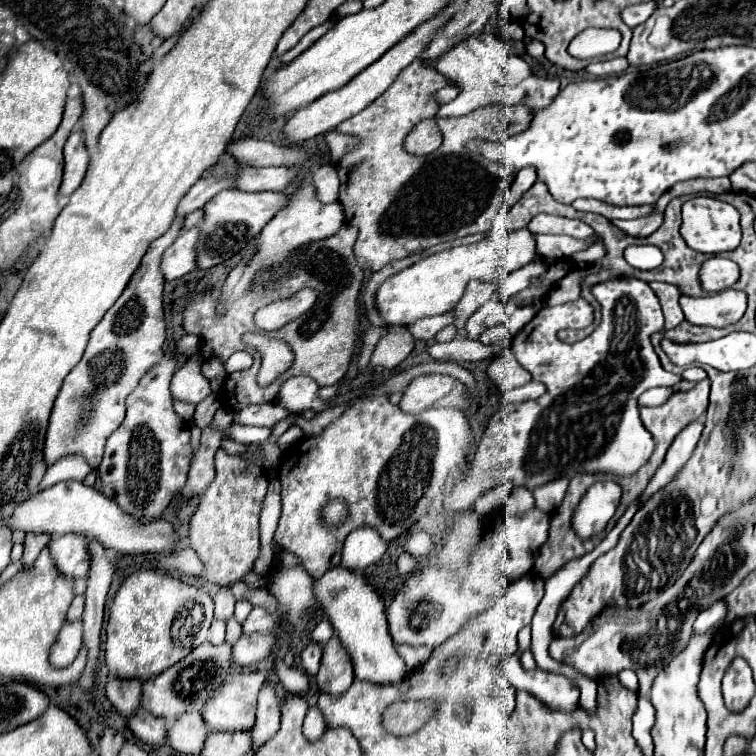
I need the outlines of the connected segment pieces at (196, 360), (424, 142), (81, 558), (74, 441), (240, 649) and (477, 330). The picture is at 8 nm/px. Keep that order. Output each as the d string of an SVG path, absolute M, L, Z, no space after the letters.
M192 355L182 369L178 369L172 377L172 397L180 399L180 401L188 401L188 403L198 403L204 397L208 397L212 393L208 379L200 373L200 365L204 363L204 359L200 355Z
M424 119L410 131L410 135L404 141L404 147L412 155L428 155L436 151L440 143L442 143L442 133L436 125L436 119Z
M68 533L54 537L50 541L50 555L56 563L56 569L66 579L80 579L88 573L88 549L86 549L86 537Z
M176 219L162 237L152 241L146 255L142 257L140 267L128 281L118 301L108 309L106 317L90 333L90 341L82 361L64 379L46 433L44 455L48 465L56 463L64 455L80 453L90 463L90 467L98 467L108 437L124 421L126 397L132 393L138 381L164 357L164 349L162 349L166 341L166 319L162 305L164 279L158 265L162 253L180 235L182 221L184 219Z
M250 635L240 637L232 647L232 661L242 667L250 667L270 655L270 649L276 643L276 635Z
M490 299L468 319L466 323L468 339L478 339L484 327L492 327L498 323L506 323L506 309L498 299Z

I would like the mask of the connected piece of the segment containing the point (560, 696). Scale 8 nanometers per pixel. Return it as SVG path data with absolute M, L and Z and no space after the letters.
M510 655L504 661L504 677L516 687L524 689L532 697L536 697L550 711L572 713L578 707L580 689L566 675L544 673L544 669L536 667L532 671L524 671L520 667L518 655Z

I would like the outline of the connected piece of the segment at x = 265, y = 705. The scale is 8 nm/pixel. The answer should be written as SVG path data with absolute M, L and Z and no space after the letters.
M270 681L264 683L258 697L258 709L256 709L256 723L250 729L252 745L260 747L266 741L270 741L276 731L280 729L280 697L276 695L276 689Z

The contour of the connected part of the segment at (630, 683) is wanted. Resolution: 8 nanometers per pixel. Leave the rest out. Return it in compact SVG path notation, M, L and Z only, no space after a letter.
M624 669L624 671L620 671L616 677L620 679L620 683L622 683L624 687L628 687L628 689L632 689L632 691L638 689L638 685L636 685L636 673L634 673L632 669Z

